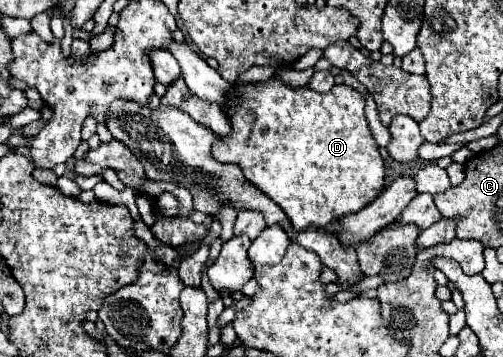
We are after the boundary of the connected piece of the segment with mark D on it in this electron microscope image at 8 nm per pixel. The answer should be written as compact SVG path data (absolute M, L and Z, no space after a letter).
M270 78L258 84L236 84L232 100L224 110L230 116L232 132L214 144L214 158L220 162L238 164L254 186L266 192L290 218L296 230L310 226L324 228L346 214L356 214L376 200L384 190L386 168L378 144L370 132L364 114L364 96L354 88L340 84L330 92L320 94L308 86L290 88L284 82Z

